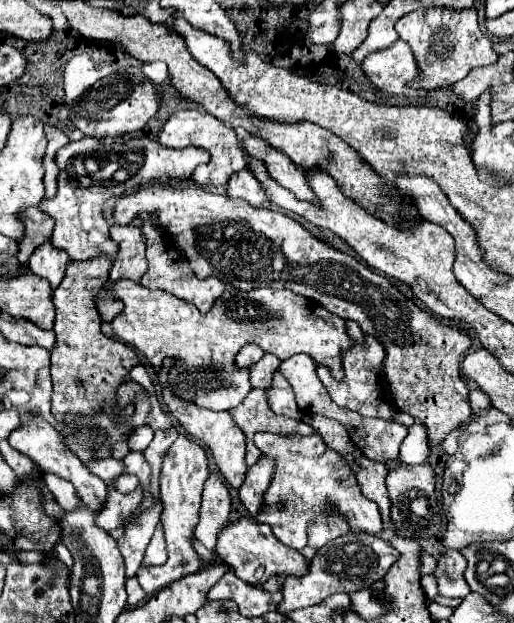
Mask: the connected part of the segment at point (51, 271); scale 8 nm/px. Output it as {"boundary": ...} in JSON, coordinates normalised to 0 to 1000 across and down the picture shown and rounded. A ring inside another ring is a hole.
{"boundary":[[[88,387],[56,413],[56,429],[76,445],[91,448],[103,457],[103,464],[107,464],[119,454],[119,448],[123,448],[130,419],[134,419],[134,413],[130,413],[130,406],[123,400],[103,396],[99,387]]]}

